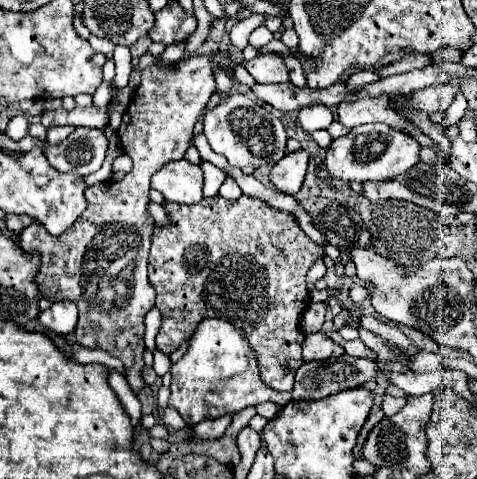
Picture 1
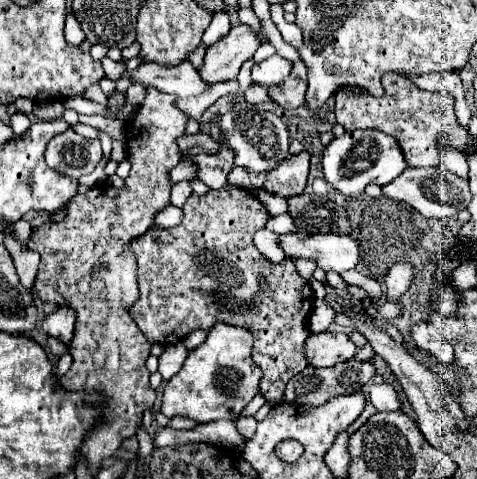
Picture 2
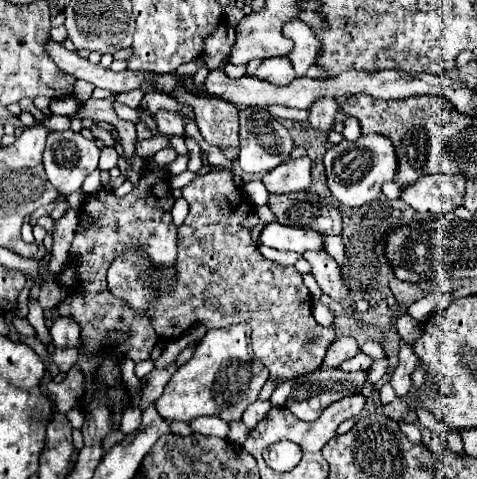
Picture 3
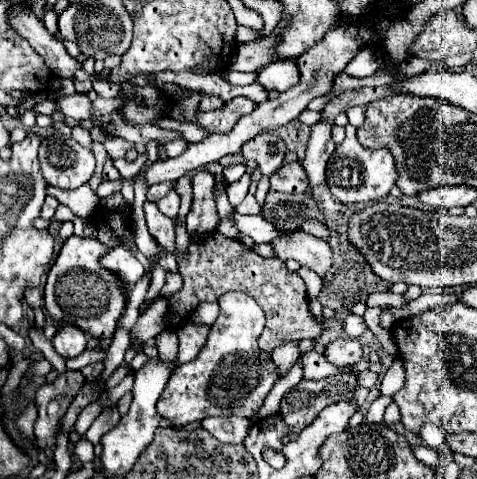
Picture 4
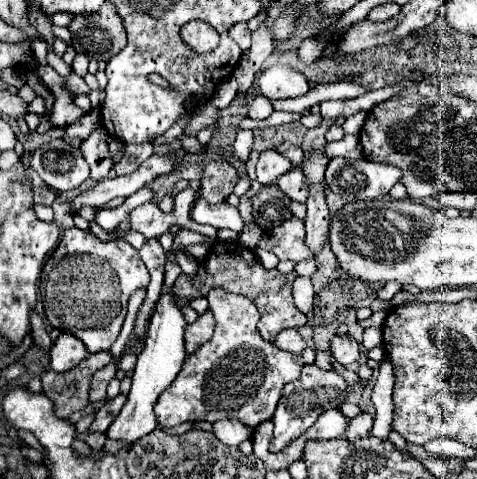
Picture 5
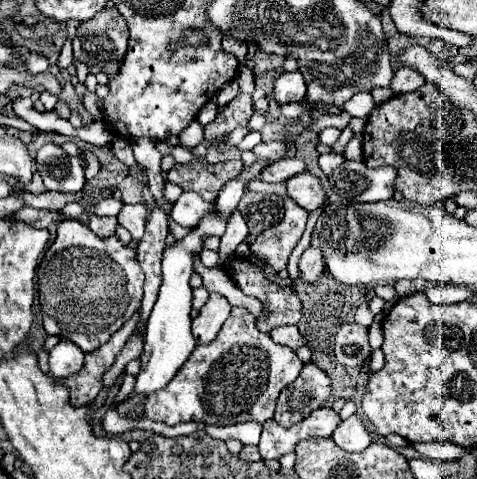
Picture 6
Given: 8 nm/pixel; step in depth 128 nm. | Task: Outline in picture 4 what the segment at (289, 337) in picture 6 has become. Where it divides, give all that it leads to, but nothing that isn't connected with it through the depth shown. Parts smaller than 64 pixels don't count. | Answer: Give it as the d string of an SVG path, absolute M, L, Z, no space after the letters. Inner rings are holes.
M284 340L282 344L278 344L274 350L272 350L272 360L274 364L280 368L282 376L292 368L292 364L298 360L300 356L300 348L298 348L298 340Z

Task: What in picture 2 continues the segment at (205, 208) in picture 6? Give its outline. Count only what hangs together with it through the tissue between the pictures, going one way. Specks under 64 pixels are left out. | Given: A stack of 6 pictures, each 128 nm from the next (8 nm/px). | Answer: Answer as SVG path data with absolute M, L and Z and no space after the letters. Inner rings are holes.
M286 232L286 234L280 234L278 238L278 244L280 248L284 250L286 256L302 256L302 258L308 258L316 264L316 268L324 270L324 272L342 272L342 270L350 270L358 264L358 244L354 240L350 240L348 236L340 236L340 234L308 234L306 238L304 236L298 236L298 232Z

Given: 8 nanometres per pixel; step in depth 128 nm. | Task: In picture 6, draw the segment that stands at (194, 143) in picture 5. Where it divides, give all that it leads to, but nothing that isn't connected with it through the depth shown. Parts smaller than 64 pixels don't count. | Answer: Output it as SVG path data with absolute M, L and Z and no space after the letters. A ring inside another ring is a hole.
M228 160L220 164L202 164L202 162L176 164L168 172L168 182L178 184L184 192L192 190L200 194L206 202L214 202L222 184L226 180L232 180L242 166L244 166L242 160Z

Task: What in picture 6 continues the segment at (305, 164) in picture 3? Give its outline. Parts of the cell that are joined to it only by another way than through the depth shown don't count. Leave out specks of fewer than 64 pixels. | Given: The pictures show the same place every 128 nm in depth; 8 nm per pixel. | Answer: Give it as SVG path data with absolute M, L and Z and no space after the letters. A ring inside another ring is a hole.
M302 172L300 176L292 176L292 180L288 180L286 184L288 194L306 210L306 212L314 212L318 208L322 208L328 202L328 196L320 184L320 180L312 174L312 172Z

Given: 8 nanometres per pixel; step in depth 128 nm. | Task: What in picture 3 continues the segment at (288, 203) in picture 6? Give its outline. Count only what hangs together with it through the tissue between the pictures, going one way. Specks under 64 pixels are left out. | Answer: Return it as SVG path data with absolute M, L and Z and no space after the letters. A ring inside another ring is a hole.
M308 250L308 252L302 254L302 258L310 262L312 276L316 278L316 282L322 288L324 294L332 296L334 300L344 300L346 298L348 290L342 282L338 264L326 250Z

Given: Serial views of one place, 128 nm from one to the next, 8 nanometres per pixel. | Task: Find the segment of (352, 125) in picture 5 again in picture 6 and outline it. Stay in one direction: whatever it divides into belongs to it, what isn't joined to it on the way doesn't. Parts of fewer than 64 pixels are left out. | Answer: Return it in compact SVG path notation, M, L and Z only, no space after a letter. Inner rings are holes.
M358 92L358 94L354 94L354 96L344 104L344 110L350 112L352 116L368 118L370 112L374 110L374 98L372 98L370 92Z

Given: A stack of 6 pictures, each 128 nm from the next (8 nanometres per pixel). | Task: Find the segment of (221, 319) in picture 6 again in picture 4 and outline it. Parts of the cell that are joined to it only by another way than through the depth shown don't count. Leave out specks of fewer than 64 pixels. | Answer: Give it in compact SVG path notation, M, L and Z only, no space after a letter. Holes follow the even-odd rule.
M184 322L176 328L176 336L180 340L178 344L178 362L190 362L198 356L200 348L204 346L204 340L210 334L210 326L208 324L192 324L192 322Z

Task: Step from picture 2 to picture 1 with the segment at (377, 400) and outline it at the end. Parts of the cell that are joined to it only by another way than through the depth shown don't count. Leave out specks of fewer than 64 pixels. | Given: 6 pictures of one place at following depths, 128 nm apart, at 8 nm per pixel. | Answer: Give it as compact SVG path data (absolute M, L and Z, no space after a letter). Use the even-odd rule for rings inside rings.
M386 395L384 396L384 400L382 400L382 410L384 410L386 416L392 416L392 414L396 414L404 404L406 404L406 398Z

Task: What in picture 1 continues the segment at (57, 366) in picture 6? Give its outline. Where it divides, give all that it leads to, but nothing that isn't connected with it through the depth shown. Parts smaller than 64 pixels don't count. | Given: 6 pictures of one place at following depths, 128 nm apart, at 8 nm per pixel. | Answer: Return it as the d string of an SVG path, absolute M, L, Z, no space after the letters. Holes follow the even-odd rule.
M54 302L48 310L38 314L40 324L56 334L72 334L78 320L78 308L72 302Z

